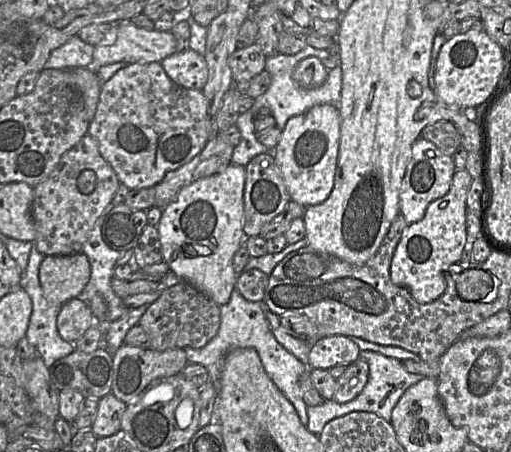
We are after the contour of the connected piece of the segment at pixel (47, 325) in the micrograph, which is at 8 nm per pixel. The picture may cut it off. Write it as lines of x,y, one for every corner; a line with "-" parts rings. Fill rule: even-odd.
33,243
29,255
28,266
25,272
23,272
20,286
24,288
32,300
32,313
26,332
26,338
37,349
45,365
49,368
55,361
68,356
76,351
76,349
73,343
65,341
60,336
57,329
56,321
62,304
52,304
48,302
44,296
39,280
39,269
45,257
44,254
37,250
35,243

